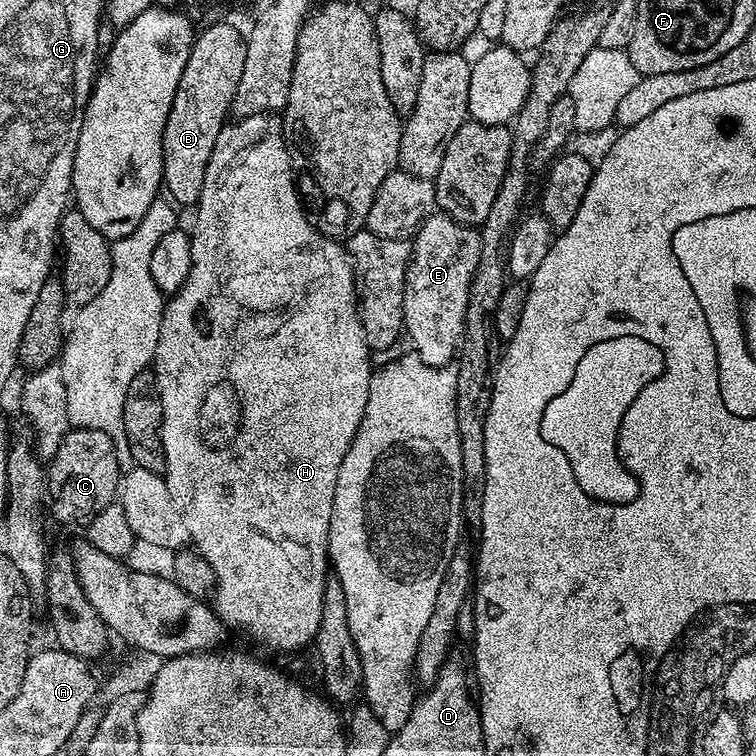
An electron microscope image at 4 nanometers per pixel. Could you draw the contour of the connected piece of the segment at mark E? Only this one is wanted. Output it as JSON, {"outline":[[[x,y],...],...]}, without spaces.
{"outline":[[[441,212],[432,213],[416,232],[411,241],[412,259],[408,261],[406,278],[403,284],[404,332],[412,342],[411,351],[426,366],[447,368],[457,355],[459,342],[463,337],[466,302],[469,300],[469,286],[472,284],[474,270],[481,258],[479,231],[471,225],[458,223]]]}

